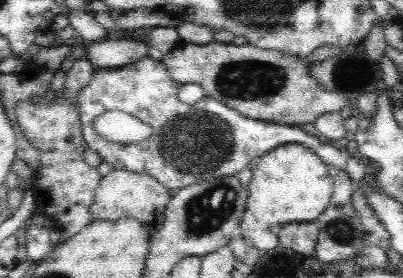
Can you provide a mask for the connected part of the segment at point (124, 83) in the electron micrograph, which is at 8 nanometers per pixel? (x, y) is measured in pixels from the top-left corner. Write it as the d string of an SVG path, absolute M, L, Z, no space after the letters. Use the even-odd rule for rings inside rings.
M148 54L121 68L96 70L92 81L82 89L78 99L87 147L97 151L113 170L146 174L172 192L202 182L236 176L248 163L256 162L259 157L284 143L300 143L311 149L327 165L345 171L354 187L364 181L364 164L360 164L358 156L350 155L346 149L324 144L315 134L308 134L295 126L246 117L209 96L202 97L193 105L186 104L178 98L180 87L169 74L165 63ZM112 109L129 113L150 126L150 137L128 144L106 141L94 130L94 119Z

